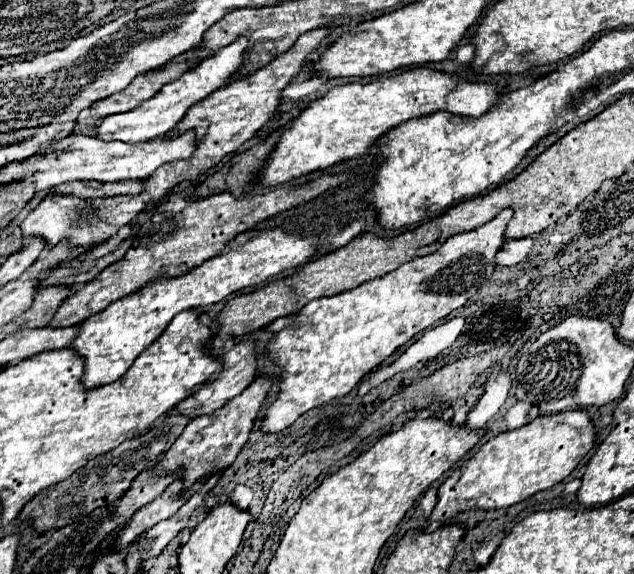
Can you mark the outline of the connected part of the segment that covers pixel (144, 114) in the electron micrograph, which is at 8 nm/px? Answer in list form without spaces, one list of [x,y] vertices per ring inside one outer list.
[[[239,39],[239,43],[231,43],[231,47],[223,47],[223,51],[215,53],[215,57],[203,59],[203,63],[199,63],[199,67],[187,71],[177,81],[163,85],[163,89],[153,99],[143,101],[143,105],[139,105],[127,113],[109,115],[107,119],[101,119],[97,123],[95,137],[101,141],[143,143],[143,141],[151,141],[151,139],[167,135],[167,131],[171,127],[175,127],[179,123],[179,119],[183,119],[183,115],[187,113],[187,109],[191,105],[195,105],[203,97],[211,95],[215,89],[225,87],[229,83],[231,75],[235,75],[235,71],[241,67],[241,61],[243,61],[243,39]]]

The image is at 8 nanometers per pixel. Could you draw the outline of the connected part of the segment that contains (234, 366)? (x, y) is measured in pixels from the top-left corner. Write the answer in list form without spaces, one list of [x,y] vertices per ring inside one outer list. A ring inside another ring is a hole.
[[[243,341],[239,345],[233,345],[233,349],[223,355],[223,373],[215,381],[211,381],[209,385],[199,387],[191,397],[183,399],[183,403],[179,403],[175,409],[179,413],[183,413],[185,417],[189,417],[189,419],[213,413],[219,407],[223,407],[229,399],[237,397],[253,379],[255,379],[255,351],[253,351],[253,343],[251,341]]]

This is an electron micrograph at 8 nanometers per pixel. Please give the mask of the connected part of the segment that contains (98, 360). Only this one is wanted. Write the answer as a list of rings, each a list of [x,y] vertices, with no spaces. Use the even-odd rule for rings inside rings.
[[[283,229],[263,231],[261,235],[241,245],[237,251],[213,257],[203,265],[191,269],[183,277],[153,281],[143,289],[139,289],[137,293],[111,303],[105,311],[91,315],[87,321],[81,323],[79,335],[69,345],[85,361],[85,371],[81,377],[83,387],[97,389],[125,375],[125,371],[139,357],[139,353],[147,349],[167,329],[167,325],[177,313],[189,309],[203,309],[207,305],[219,303],[231,293],[237,293],[247,287],[253,289],[265,283],[267,279],[277,277],[279,273],[305,265],[309,257],[315,253],[317,241],[319,241],[317,235],[311,237],[289,235]]]

